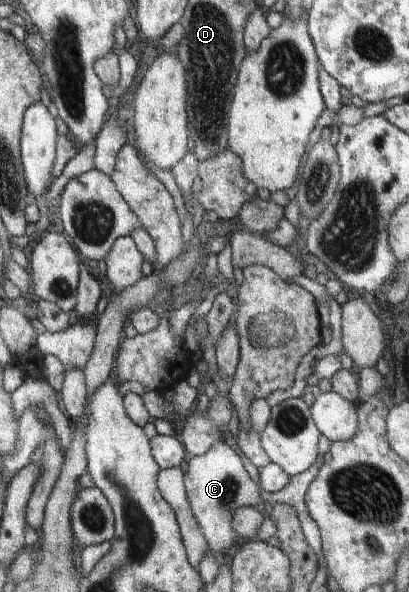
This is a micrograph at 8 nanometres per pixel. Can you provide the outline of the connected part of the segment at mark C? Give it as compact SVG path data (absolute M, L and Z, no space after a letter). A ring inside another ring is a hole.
M225 441L214 443L206 454L189 456L187 463L188 471L183 472L183 483L194 520L208 545L205 554L222 561L228 558L226 550L236 540L237 532L231 525L235 511L240 507L264 507L264 501L242 460Z

